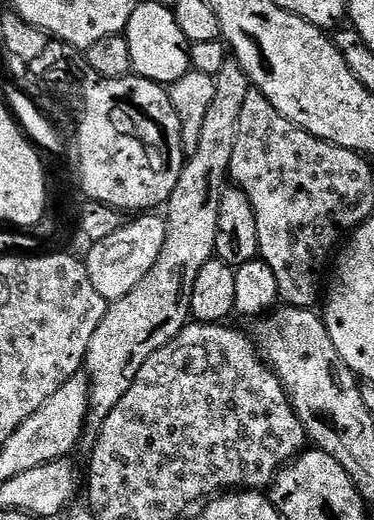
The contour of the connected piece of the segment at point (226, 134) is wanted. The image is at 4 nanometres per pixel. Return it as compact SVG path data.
M235 60L226 61L214 83L216 97L204 115L204 128L200 128L196 136L198 147L191 158L189 155L185 159L180 180L176 180L176 188L164 207L164 248L160 248L160 256L156 264L152 264L152 272L148 272L148 276L144 276L128 296L113 299L107 305L104 320L100 320L100 328L92 332L84 363L93 386L91 384L88 390L88 411L81 440L83 447L93 448L98 443L104 420L112 408L124 400L124 392L132 388L148 356L164 348L164 344L174 339L191 321L192 284L196 284L200 268L215 257L220 200L222 191L228 186L240 108L244 108L244 96L248 96L252 83Z

